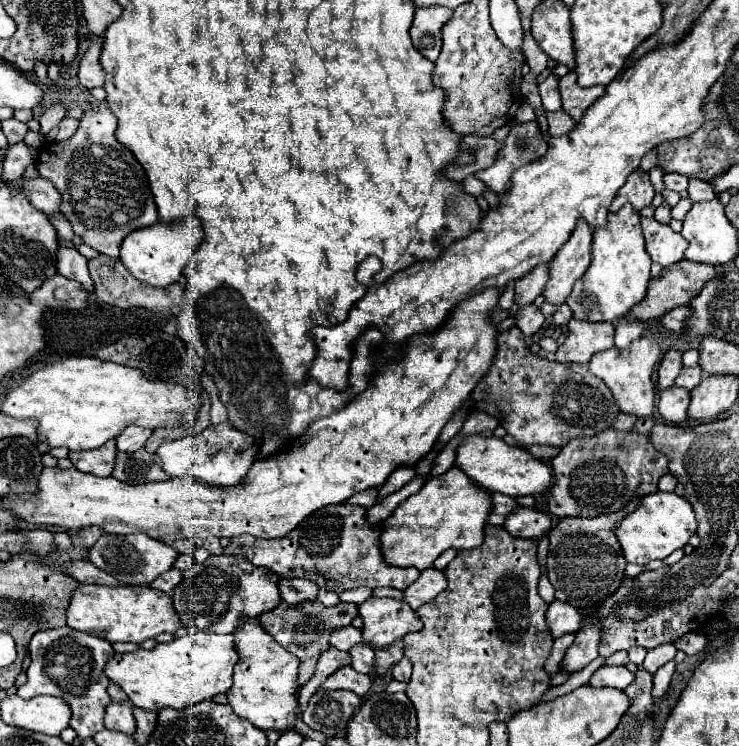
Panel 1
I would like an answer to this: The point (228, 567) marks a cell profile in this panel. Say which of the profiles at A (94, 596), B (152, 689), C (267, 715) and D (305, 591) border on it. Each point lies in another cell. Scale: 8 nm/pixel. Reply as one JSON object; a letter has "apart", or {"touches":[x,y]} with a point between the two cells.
{"A":{"touches":[175,610]},"B":{"touches":[220,633]},"C":{"touches":[242,617]},"D":{"touches":[279,589]}}

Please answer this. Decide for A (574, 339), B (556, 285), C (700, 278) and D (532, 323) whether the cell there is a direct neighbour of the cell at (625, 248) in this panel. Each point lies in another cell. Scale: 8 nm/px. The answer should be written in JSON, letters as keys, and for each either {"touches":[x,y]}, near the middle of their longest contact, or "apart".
{"A":{"touches":[593,321]},"B":{"touches":[587,266]},"C":{"touches":[641,300]},"D":"apart"}

